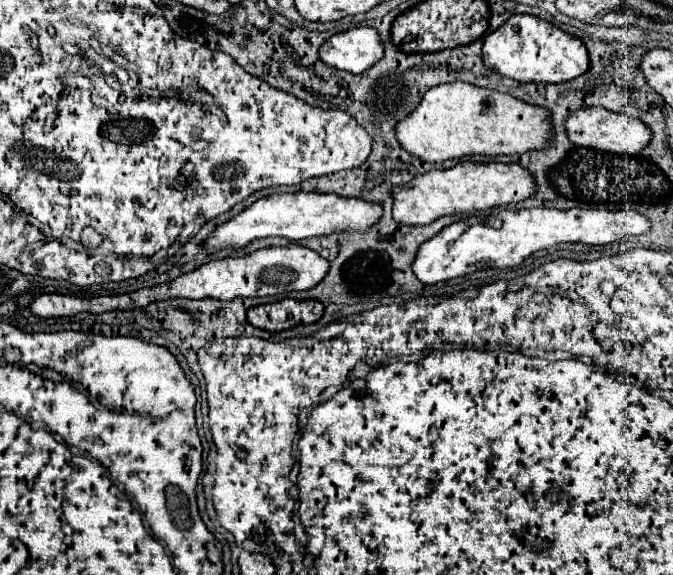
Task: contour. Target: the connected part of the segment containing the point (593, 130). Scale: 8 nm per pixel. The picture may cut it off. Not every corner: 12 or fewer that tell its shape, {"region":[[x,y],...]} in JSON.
{"region":[[603,107],[567,119],[577,147],[639,155],[649,127]]}

